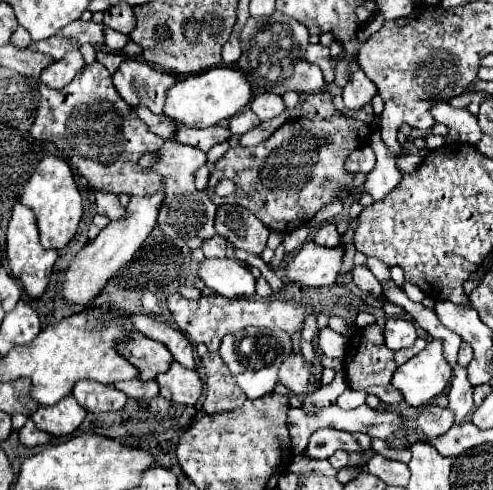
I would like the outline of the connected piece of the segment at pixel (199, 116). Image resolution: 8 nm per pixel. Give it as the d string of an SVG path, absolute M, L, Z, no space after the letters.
M215 67L177 81L177 85L173 85L167 93L167 103L163 111L179 125L211 127L237 115L251 101L251 95L251 85L241 71L231 67Z

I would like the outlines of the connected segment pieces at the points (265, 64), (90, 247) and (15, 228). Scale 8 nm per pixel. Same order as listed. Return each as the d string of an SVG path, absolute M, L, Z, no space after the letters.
M275 11L269 19L249 17L241 29L241 57L239 67L247 79L263 91L283 95L287 91L317 93L325 87L321 69L305 61L305 49L309 45L309 31L297 19Z
M163 189L157 191L155 197L131 197L129 205L127 205L127 217L123 221L111 221L99 235L97 239L89 241L87 247L83 247L69 263L67 275L65 275L65 283L63 283L63 299L67 305L81 305L87 307L91 303L93 297L97 297L103 287L107 285L107 281L123 267L127 265L135 251L143 245L143 241L147 239L147 235L153 231L153 227L157 225L157 209L161 205L161 197L163 197Z
M15 203L13 215L7 227L7 261L9 261L11 273L23 283L29 297L39 297L47 289L55 259L57 259L57 251L43 249L39 243L39 231L37 231L35 215L31 213L31 209L25 209L21 203Z

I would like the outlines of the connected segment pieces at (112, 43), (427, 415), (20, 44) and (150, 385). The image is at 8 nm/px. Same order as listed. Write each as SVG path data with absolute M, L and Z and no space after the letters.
M105 29L105 45L113 51L123 51L123 47L129 43L129 35L123 35L123 33L117 33L113 29Z
M437 405L423 407L421 415L417 417L417 429L421 429L429 439L435 439L451 429L455 421L455 413L449 409L441 409Z
M17 27L17 31L15 31L13 37L11 37L11 43L13 43L17 49L27 49L27 47L31 45L31 37L29 37L29 33L25 33L25 29Z
M131 379L131 381L117 381L115 387L123 391L125 395L133 399L153 399L159 395L159 385L157 381L141 381L141 379Z

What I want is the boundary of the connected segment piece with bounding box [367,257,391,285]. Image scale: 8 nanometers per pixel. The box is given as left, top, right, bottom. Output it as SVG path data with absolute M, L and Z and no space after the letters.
M367 259L367 267L371 269L371 273L377 277L377 281L383 285L385 281L389 281L391 279L391 273L389 273L389 267L383 263L383 261L379 261L379 259Z

